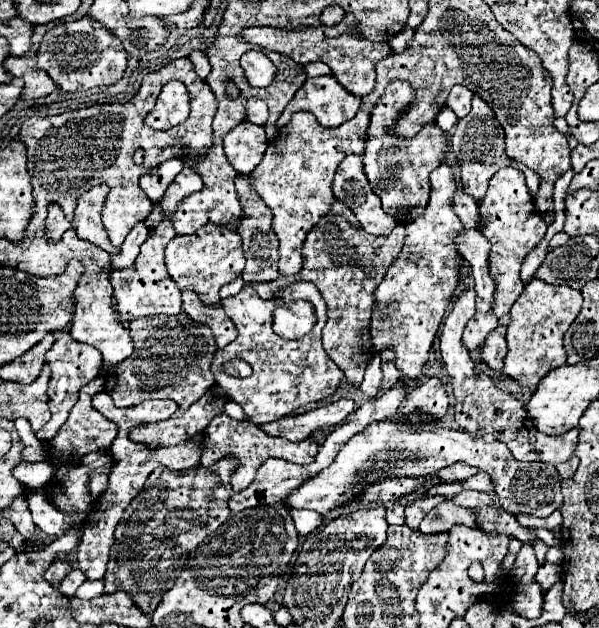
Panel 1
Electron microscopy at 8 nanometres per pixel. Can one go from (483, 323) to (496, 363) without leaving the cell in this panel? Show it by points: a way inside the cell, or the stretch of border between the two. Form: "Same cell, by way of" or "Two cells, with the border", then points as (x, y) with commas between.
Two cells, with the border (479, 351), (480, 347), (484, 346), (484, 341), (486, 340), (486, 337), (494, 329), (496, 329), (496, 327), (499, 324)

